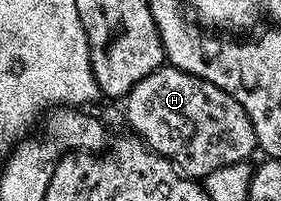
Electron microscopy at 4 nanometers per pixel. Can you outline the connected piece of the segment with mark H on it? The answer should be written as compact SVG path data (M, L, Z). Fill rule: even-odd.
M170 64L159 67L144 80L138 81L127 94L124 105L127 120L134 129L132 131L143 139L152 153L170 159L180 173L196 180L223 166L248 161L252 152L258 149L252 121L237 100L217 85L201 80L191 73L176 70Z

